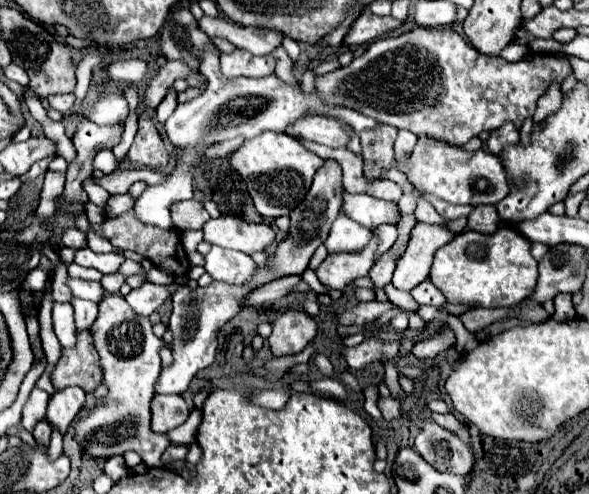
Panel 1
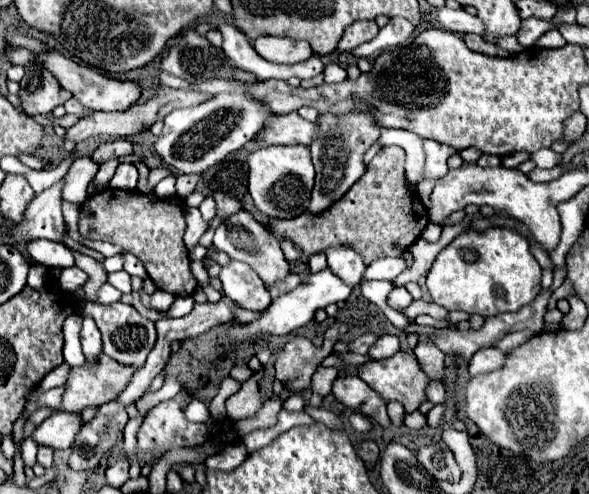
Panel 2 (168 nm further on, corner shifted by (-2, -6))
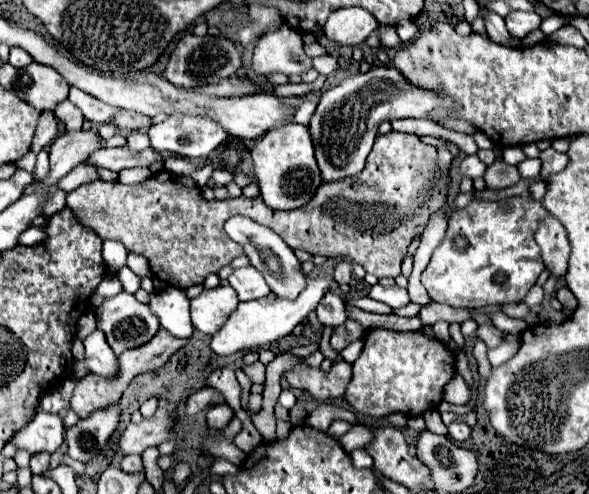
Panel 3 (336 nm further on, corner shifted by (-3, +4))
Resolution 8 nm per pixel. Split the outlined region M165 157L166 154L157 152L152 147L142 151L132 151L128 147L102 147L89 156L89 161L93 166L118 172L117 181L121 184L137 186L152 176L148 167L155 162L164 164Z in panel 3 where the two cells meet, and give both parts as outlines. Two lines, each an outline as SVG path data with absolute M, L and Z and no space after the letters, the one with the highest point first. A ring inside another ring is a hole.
M111 147L96 150L89 156L91 165L121 172L123 169L134 167L149 167L155 162L164 164L166 154L157 152L152 147L145 148L142 151L132 151L128 147Z
M134 167L119 172L118 182L127 186L137 186L152 176L148 167Z

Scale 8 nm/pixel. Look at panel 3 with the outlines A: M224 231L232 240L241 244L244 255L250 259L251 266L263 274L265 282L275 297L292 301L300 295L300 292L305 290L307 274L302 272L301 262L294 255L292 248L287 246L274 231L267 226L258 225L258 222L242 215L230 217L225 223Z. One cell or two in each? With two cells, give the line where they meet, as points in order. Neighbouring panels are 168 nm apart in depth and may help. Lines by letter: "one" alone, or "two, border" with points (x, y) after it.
A: one

